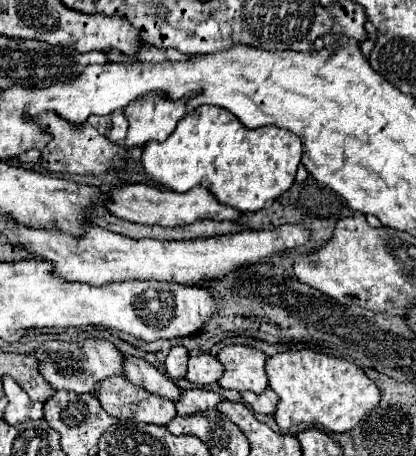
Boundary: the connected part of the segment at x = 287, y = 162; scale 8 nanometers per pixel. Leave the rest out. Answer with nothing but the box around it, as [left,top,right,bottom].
[142,106,302,212]

